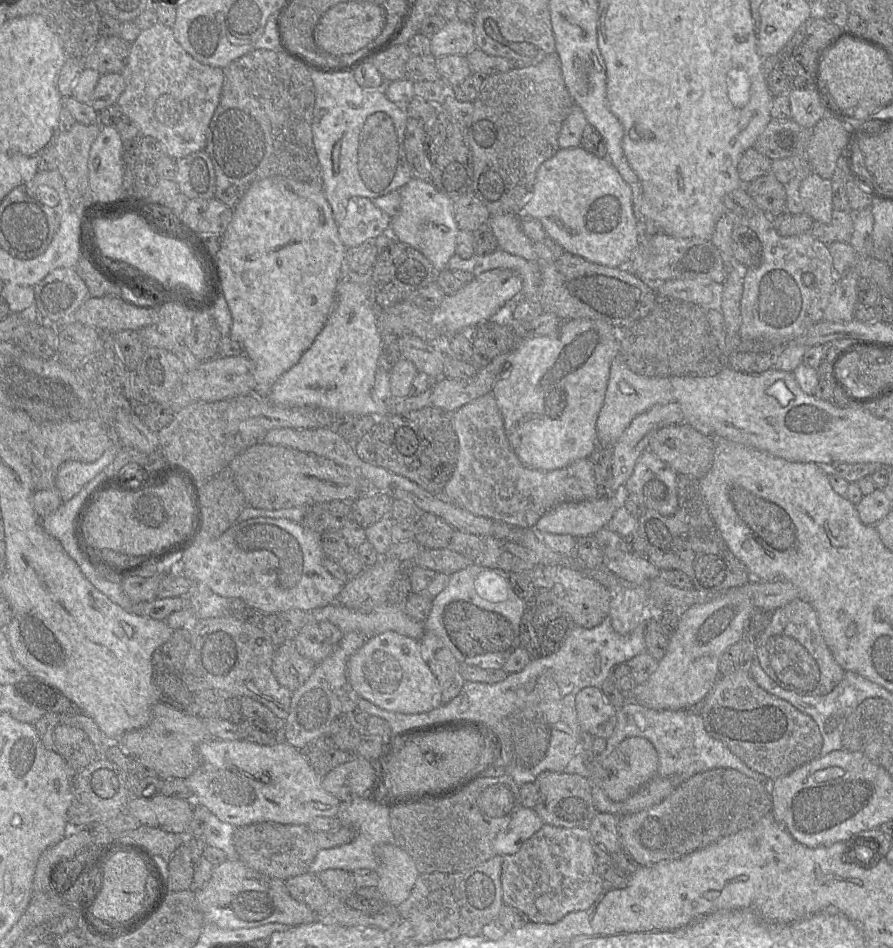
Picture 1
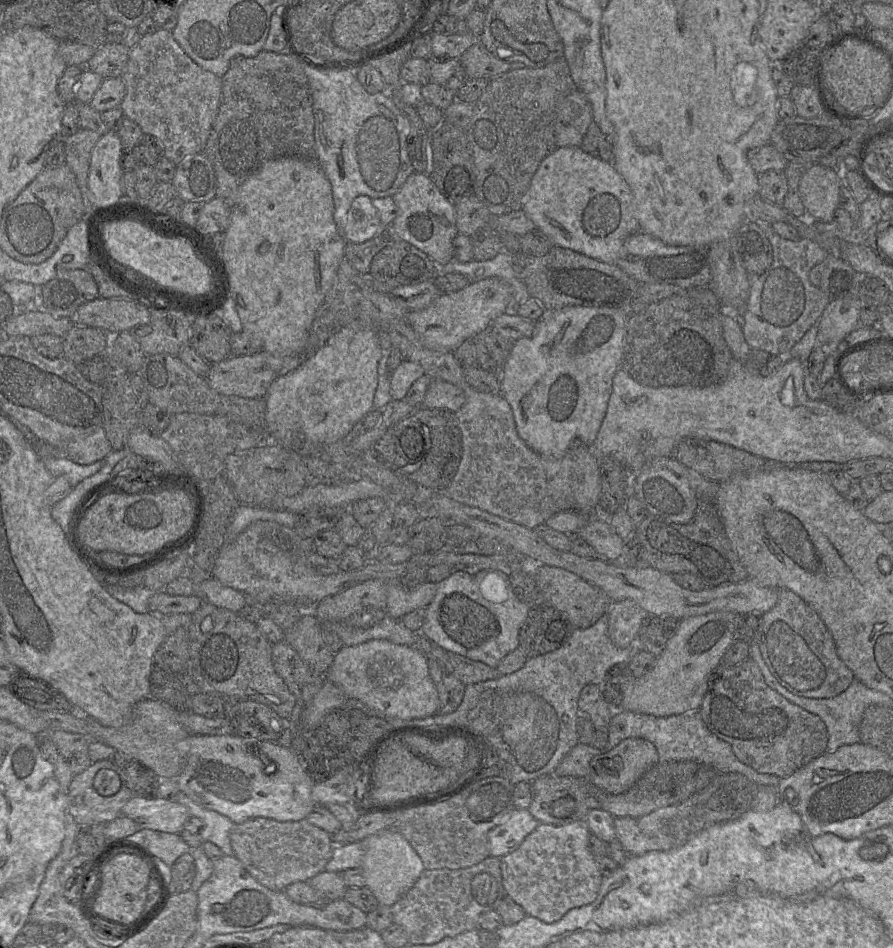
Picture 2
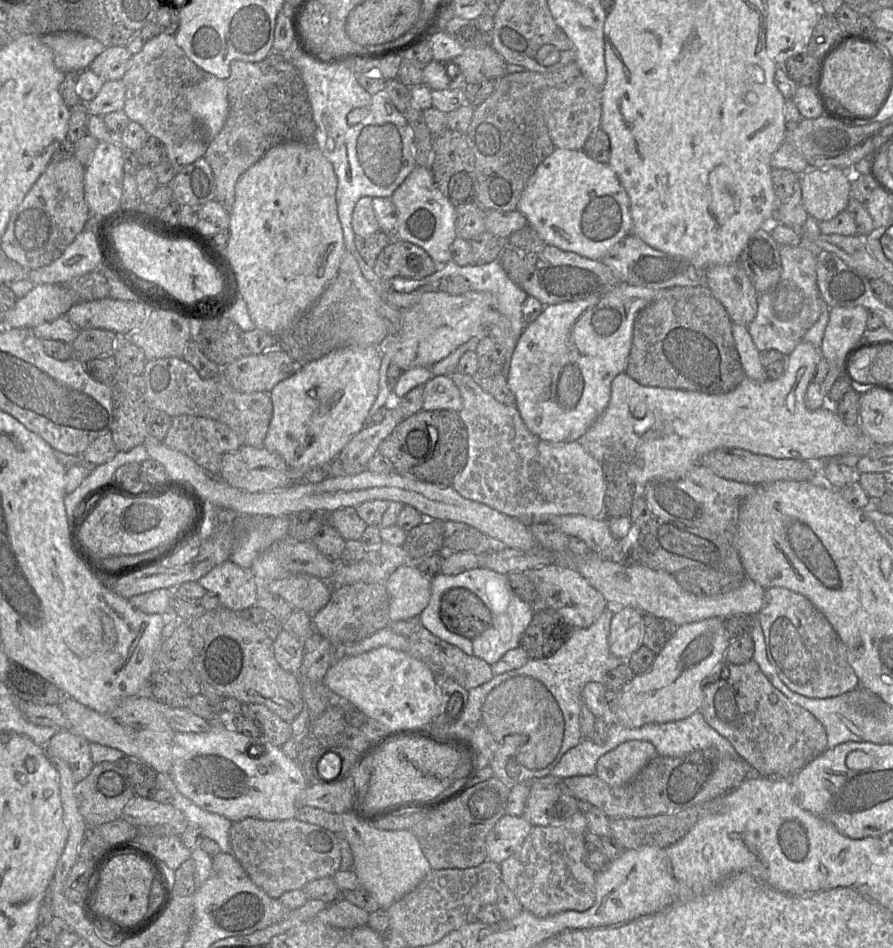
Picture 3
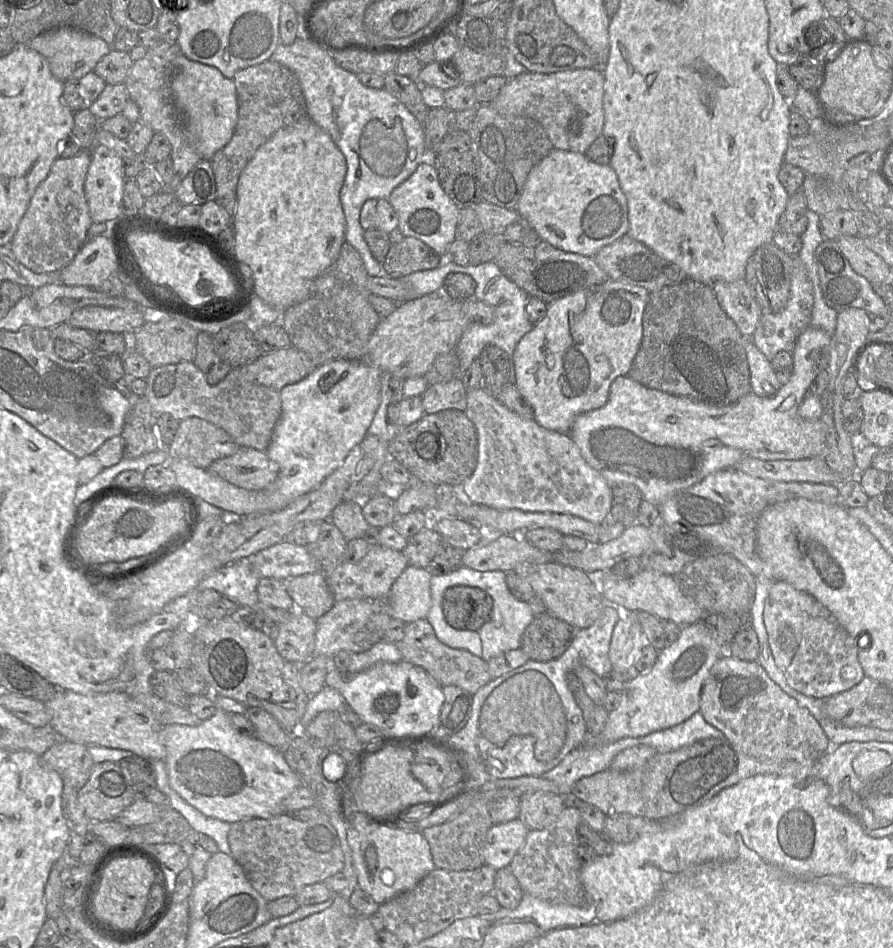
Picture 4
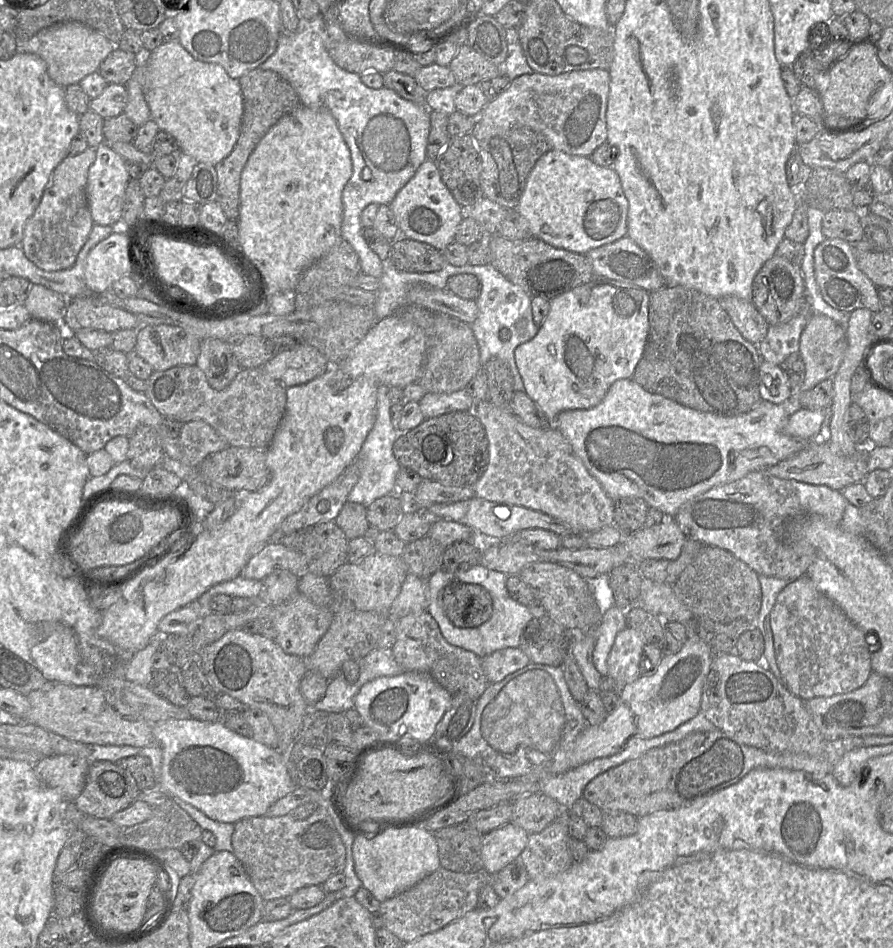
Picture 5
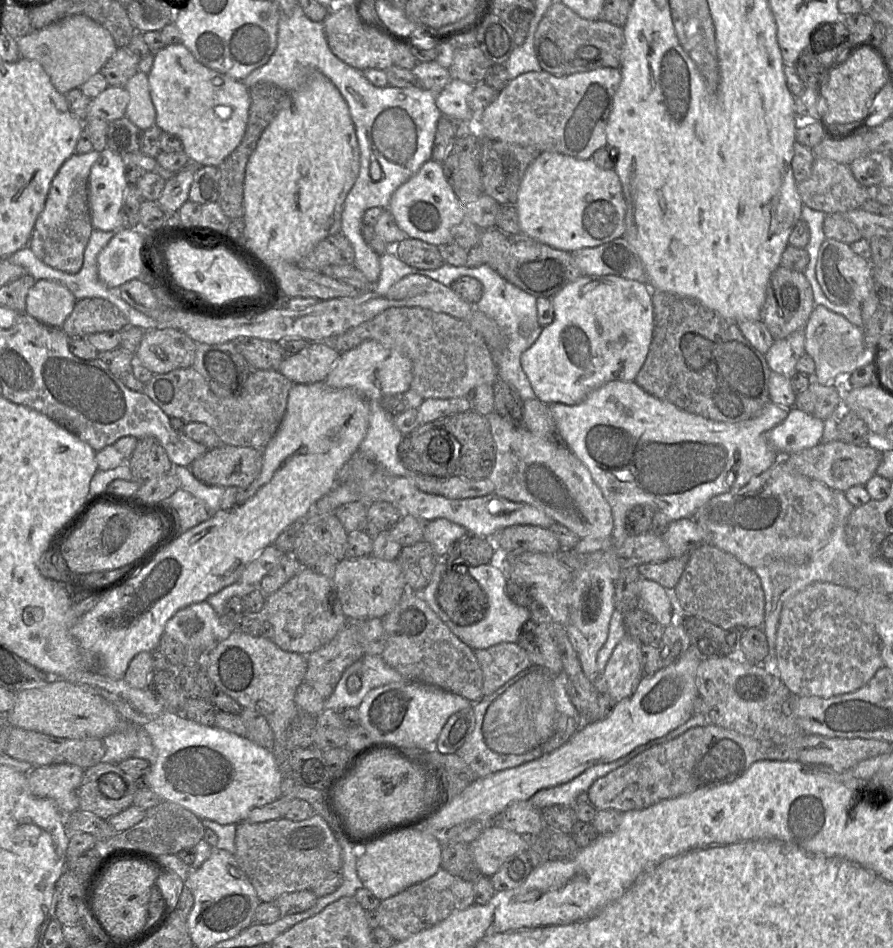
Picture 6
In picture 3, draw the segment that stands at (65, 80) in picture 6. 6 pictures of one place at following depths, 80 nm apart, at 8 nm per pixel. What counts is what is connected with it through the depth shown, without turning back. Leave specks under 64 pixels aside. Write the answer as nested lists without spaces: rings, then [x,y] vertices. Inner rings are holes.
[[[73,32],[51,33],[41,36],[41,41],[53,52],[55,66],[64,73],[89,69],[93,60],[106,48],[95,38]]]

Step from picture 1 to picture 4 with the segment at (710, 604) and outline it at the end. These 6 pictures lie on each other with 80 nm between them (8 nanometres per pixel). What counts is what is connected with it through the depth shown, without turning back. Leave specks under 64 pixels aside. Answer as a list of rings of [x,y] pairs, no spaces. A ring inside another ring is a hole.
[[[702,622],[682,627],[678,639],[674,643],[667,645],[664,650],[659,651],[658,658],[652,669],[636,675],[624,686],[620,692],[618,707],[609,712],[605,729],[598,737],[589,737],[589,739],[610,743],[626,737],[645,736],[684,722],[700,710],[700,693],[703,681],[722,653],[724,653],[723,648],[716,643],[711,632]]]

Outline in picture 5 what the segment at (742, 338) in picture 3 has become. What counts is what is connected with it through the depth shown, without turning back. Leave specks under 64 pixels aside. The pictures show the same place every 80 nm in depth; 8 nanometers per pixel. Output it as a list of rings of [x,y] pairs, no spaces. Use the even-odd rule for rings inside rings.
[[[764,360],[759,375],[759,393],[763,400],[780,404],[789,398],[791,387],[788,374],[780,366]]]

